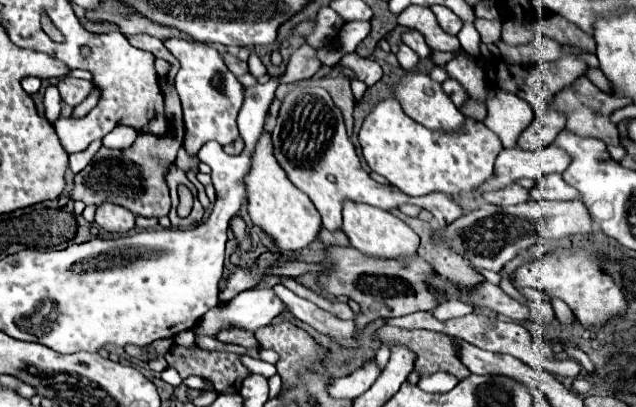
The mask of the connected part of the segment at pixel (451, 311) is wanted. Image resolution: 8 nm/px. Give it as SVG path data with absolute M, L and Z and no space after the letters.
M459 299L443 301L443 305L433 309L433 315L439 321L447 321L447 319L453 319L453 317L463 317L463 315L469 315L469 313L473 313L473 307L469 303L459 301Z

